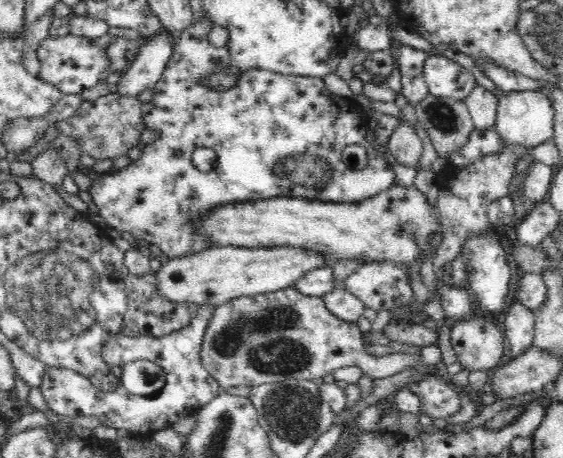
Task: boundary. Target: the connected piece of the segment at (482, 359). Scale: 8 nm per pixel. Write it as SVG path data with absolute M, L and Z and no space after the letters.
M488 317L469 318L452 325L451 343L463 369L492 372L504 352L504 334Z

